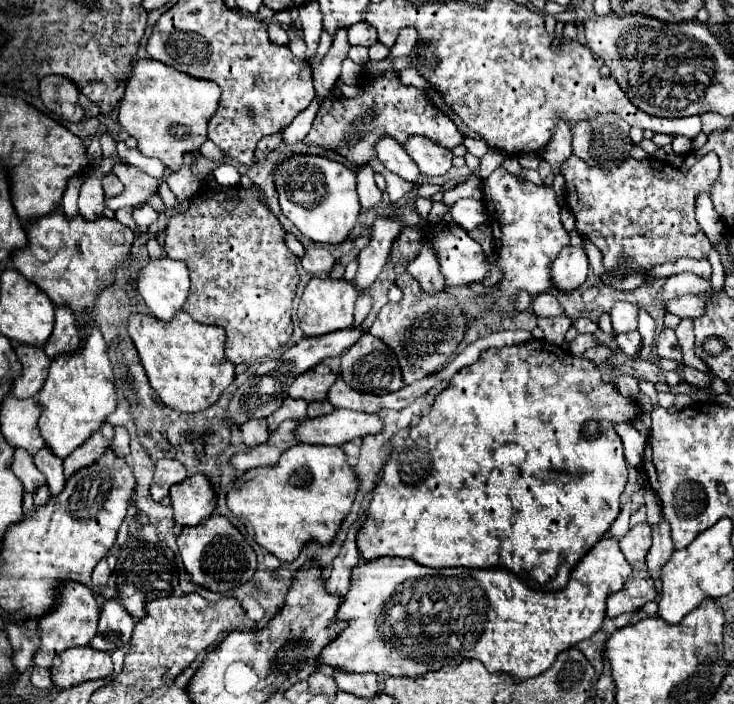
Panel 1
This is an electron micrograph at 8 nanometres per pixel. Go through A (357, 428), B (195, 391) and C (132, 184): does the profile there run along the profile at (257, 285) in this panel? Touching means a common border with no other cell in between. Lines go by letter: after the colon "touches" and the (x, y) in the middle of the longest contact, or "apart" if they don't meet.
A: apart
B: touches (213, 325)
C: apart

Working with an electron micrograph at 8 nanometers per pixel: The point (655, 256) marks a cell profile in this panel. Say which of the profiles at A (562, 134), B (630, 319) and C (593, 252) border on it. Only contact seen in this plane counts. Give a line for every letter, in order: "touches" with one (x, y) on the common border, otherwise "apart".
A: touches (563, 162)
B: apart
C: touches (599, 250)

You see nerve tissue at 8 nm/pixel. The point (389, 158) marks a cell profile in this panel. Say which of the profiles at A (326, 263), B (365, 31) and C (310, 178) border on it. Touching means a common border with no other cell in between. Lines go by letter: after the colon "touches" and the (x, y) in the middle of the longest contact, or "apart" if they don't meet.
A: apart
B: apart
C: apart

